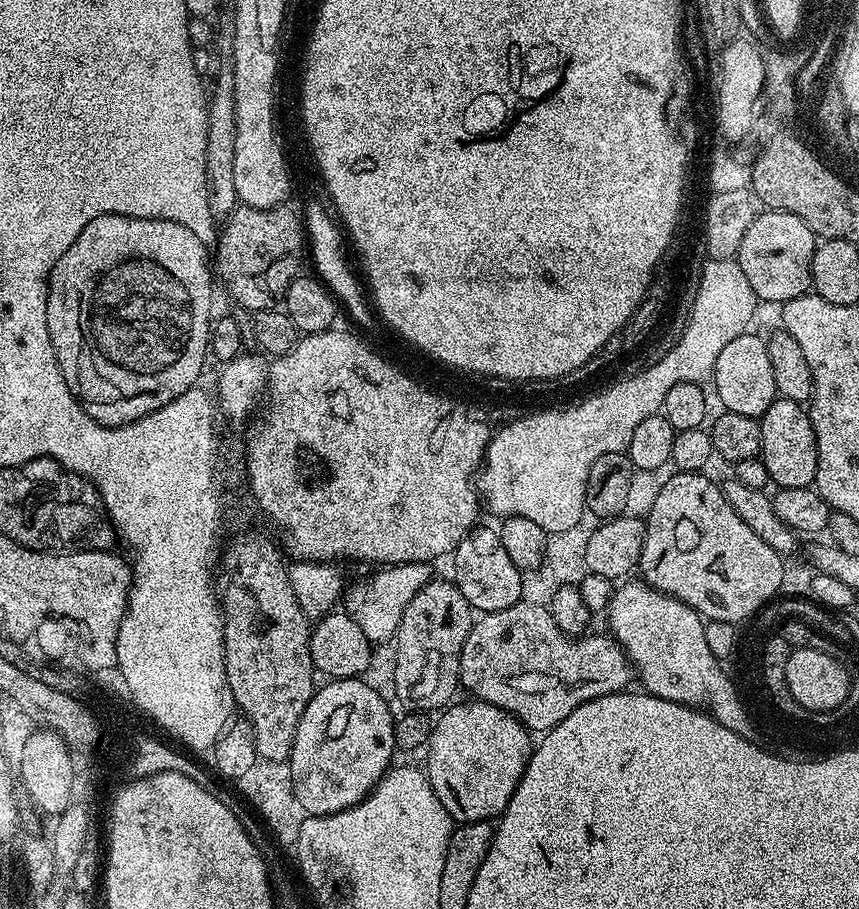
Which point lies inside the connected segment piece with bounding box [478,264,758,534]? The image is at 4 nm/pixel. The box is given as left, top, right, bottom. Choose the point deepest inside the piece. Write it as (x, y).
(539, 472)

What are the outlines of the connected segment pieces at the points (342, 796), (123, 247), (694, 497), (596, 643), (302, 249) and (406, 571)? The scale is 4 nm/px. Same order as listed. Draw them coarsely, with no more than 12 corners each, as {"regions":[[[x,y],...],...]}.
{"regions":[[[364,678],[315,689],[293,794],[310,816],[358,802],[390,767],[394,715]],[[99,216],[48,279],[66,386],[99,424],[197,387],[209,249]],[[677,471],[646,515],[639,575],[739,625],[784,564],[719,483]],[[542,604],[485,612],[460,683],[533,733],[623,692],[611,635],[567,636]],[[238,206],[217,275],[249,313],[277,307],[306,258],[301,217]],[[393,564],[342,596],[373,642],[391,641],[433,565]]]}

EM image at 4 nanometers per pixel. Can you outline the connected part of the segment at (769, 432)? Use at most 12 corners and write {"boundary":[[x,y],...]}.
{"boundary":[[777,398],[759,417],[776,488],[811,488],[818,446],[807,407]]}

